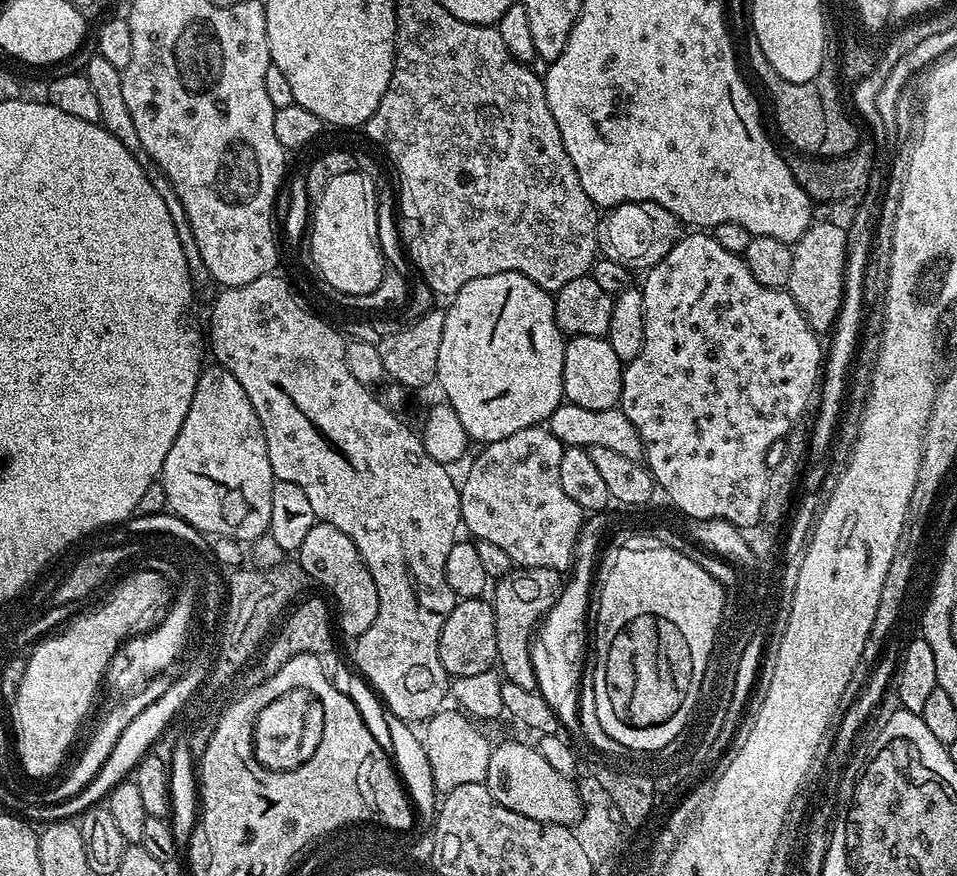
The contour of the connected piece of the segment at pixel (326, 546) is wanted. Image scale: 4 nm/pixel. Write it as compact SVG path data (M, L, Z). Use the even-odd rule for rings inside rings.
M317 522L302 542L298 562L309 578L328 588L327 595L334 601L334 616L338 621L339 631L341 628L349 638L355 638L366 634L366 630L374 626L374 618L378 618L378 590L354 542L346 534L342 534L342 530Z

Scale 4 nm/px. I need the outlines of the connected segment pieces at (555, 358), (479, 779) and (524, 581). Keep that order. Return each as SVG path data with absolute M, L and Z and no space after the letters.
M503 272L466 282L449 304L444 312L435 380L442 384L447 404L458 414L469 437L486 445L498 442L498 438L510 438L518 430L543 425L564 400L562 362L566 337L556 325L553 293L522 274Z
M441 710L423 725L422 741L426 755L433 768L434 786L437 793L443 794L455 790L458 786L483 784L488 767L493 745L475 728L473 721L463 711L448 712Z
M517 567L498 581L495 581L494 592L496 597L491 597L490 603L494 610L494 630L498 638L496 651L496 664L504 680L514 682L514 686L522 686L525 690L537 690L536 671L534 670L534 637L538 632L538 625L547 616L548 612L556 605L556 600L562 591L561 573L549 568L522 568Z

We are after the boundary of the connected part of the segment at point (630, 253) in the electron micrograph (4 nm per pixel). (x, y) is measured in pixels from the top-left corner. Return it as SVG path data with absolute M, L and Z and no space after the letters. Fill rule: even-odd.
M626 202L607 213L596 231L596 243L603 259L618 262L618 266L626 266L629 270L647 270L662 262L662 258L674 250L681 235L681 222L677 216L670 214L670 210L654 202Z

